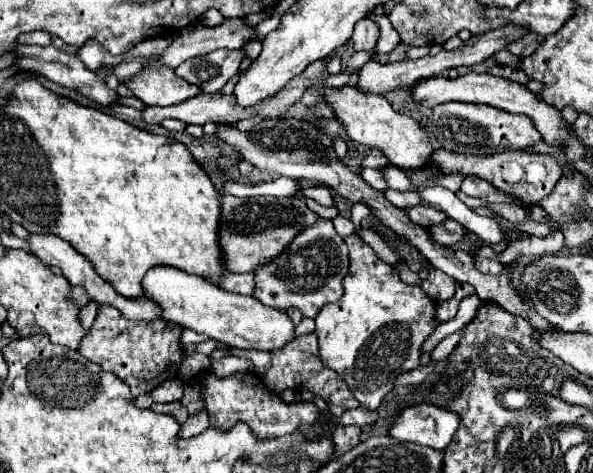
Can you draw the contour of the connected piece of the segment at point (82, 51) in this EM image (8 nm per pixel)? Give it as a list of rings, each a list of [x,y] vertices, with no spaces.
[[[88,40],[82,48],[78,48],[76,54],[84,62],[84,66],[90,70],[98,70],[102,66],[116,66],[116,64],[132,60],[132,56],[134,56],[132,50],[122,56],[112,56],[110,52],[104,52],[104,48],[98,44],[98,40]]]

